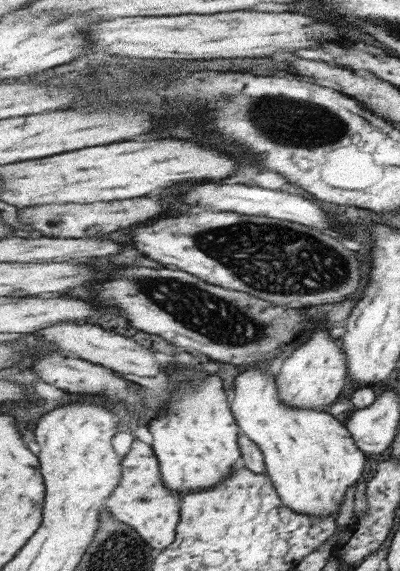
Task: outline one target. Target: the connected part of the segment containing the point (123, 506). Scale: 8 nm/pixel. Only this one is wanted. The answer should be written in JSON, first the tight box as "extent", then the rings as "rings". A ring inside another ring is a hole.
{"extent":[107,440,183,552],"rings":[[[140,440],[133,443],[133,451],[123,461],[123,483],[115,488],[115,495],[111,495],[111,503],[107,503],[107,507],[117,521],[139,531],[153,549],[161,552],[170,547],[178,535],[183,495],[165,485],[158,455],[153,451],[153,445]]]}

